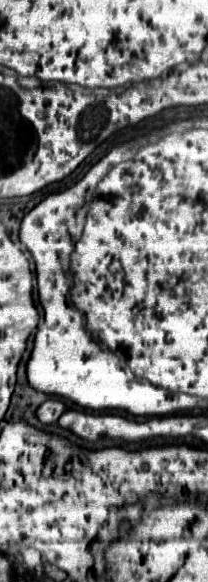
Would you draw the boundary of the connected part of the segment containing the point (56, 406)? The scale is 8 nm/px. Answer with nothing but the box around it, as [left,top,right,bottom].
[36,398,66,424]

